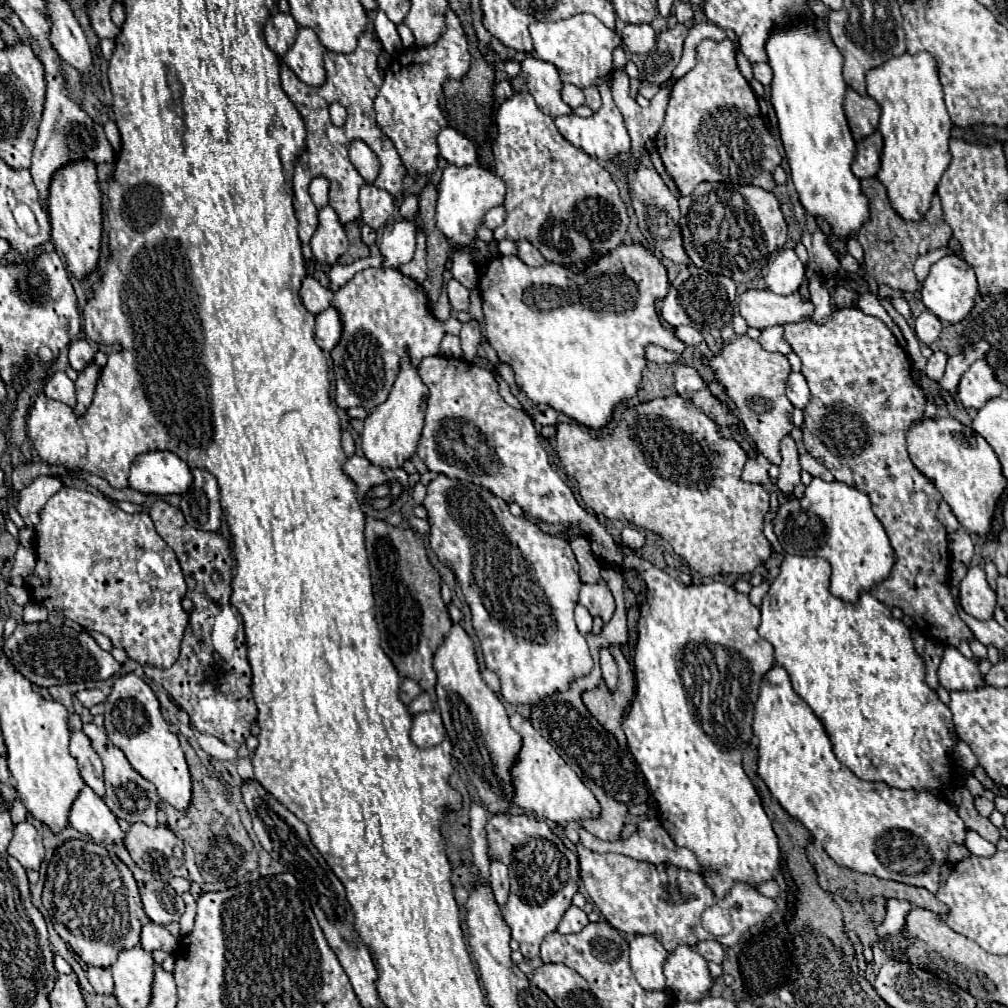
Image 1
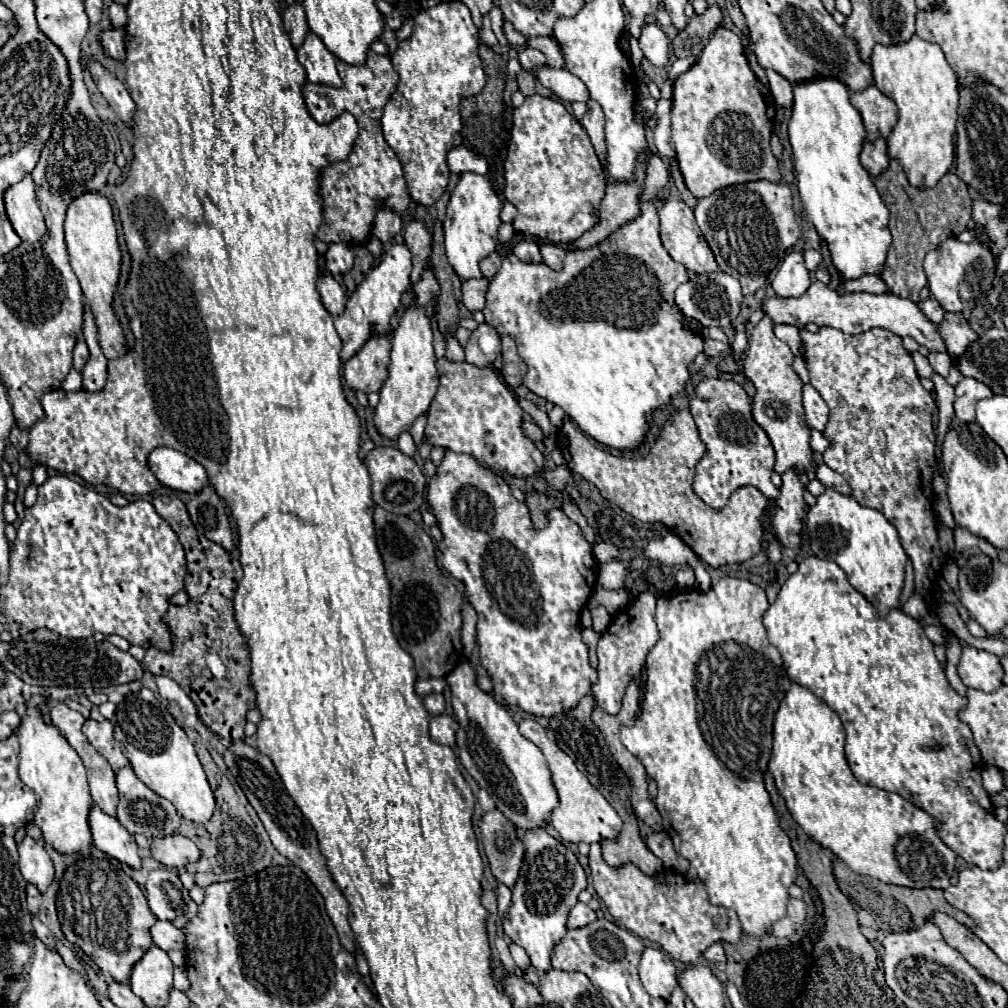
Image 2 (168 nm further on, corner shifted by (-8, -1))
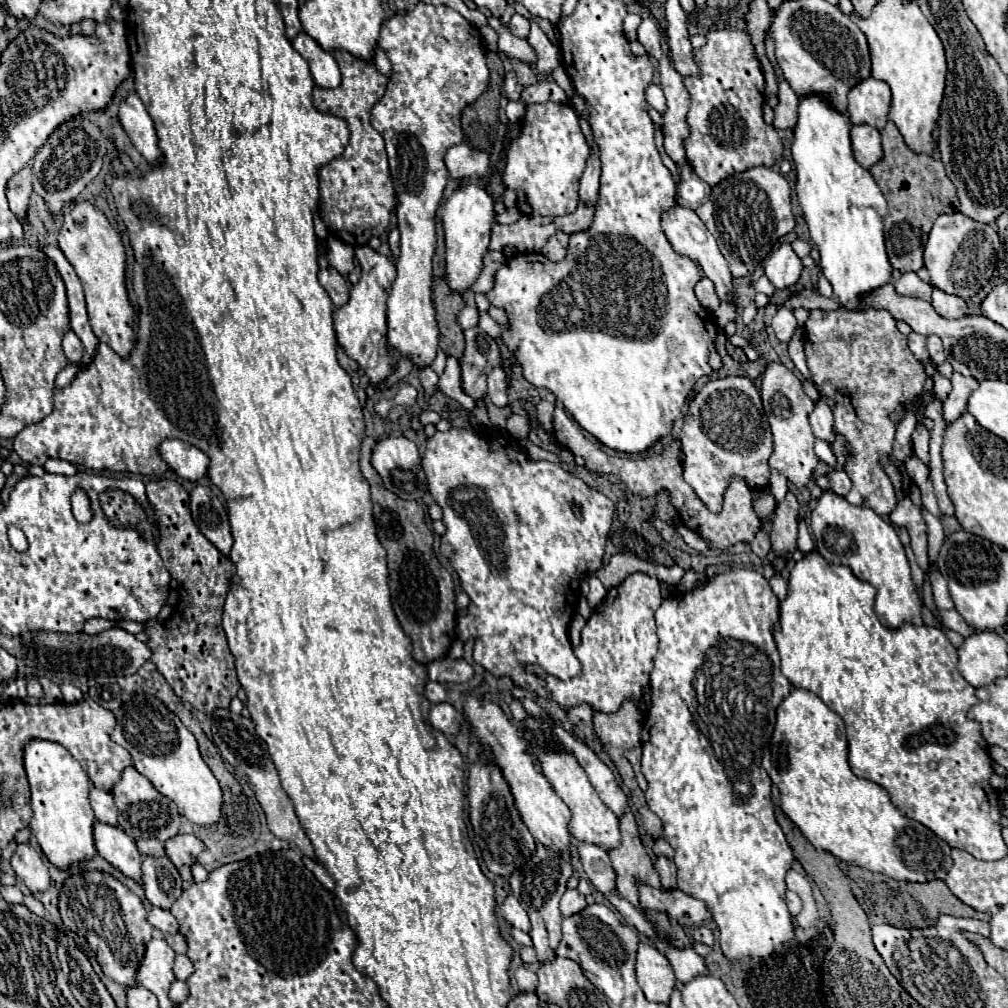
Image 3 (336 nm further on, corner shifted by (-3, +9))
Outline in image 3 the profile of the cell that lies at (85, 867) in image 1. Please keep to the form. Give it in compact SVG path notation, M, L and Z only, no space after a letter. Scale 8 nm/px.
M97 870L83 872L81 876L69 876L59 894L59 912L69 930L87 938L107 978L123 988L137 984L137 966L145 954L145 944L151 940L153 926L147 922L143 902L127 886Z

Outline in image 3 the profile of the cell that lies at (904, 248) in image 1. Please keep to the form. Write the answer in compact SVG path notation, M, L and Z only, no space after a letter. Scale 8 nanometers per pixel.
M889 120L881 130L883 158L869 168L879 190L883 192L889 214L885 218L885 244L893 266L893 278L897 280L905 272L917 272L923 266L923 246L927 234L939 214L951 214L959 210L959 200L953 182L947 178L943 164L927 154L917 154L905 146L901 132Z

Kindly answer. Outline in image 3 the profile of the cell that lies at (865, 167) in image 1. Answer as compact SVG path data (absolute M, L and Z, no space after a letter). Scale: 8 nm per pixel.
M851 126L851 148L855 160L861 166L871 168L883 156L879 130L873 126Z

